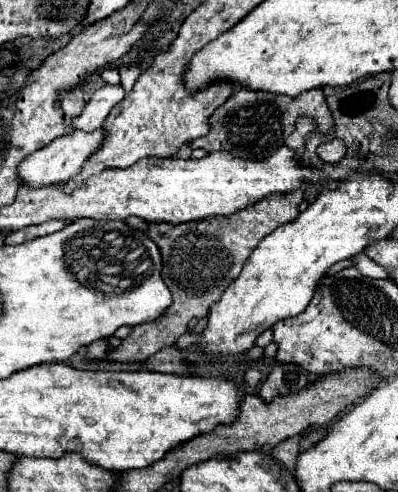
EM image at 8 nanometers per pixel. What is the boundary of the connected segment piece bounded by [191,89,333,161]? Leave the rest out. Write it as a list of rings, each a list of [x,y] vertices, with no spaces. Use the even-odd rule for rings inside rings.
[[[235,89],[233,95],[215,109],[211,117],[211,131],[195,139],[191,147],[211,151],[227,151],[241,159],[265,159],[275,151],[275,135],[277,135],[277,147],[285,143],[285,139],[295,131],[295,121],[301,115],[309,115],[317,119],[317,131],[329,133],[333,129],[333,121],[329,117],[329,109],[325,105],[325,95],[321,89],[309,89],[297,97],[287,95],[275,95],[267,91],[249,91],[249,89]]]

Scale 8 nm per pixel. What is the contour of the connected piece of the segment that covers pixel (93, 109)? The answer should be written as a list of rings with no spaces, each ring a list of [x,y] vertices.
[[[105,85],[101,89],[97,89],[89,103],[85,103],[83,111],[79,117],[75,117],[71,121],[71,127],[73,129],[81,129],[81,131],[95,131],[95,129],[101,129],[105,117],[109,115],[109,111],[125,97],[125,91],[121,85]]]

